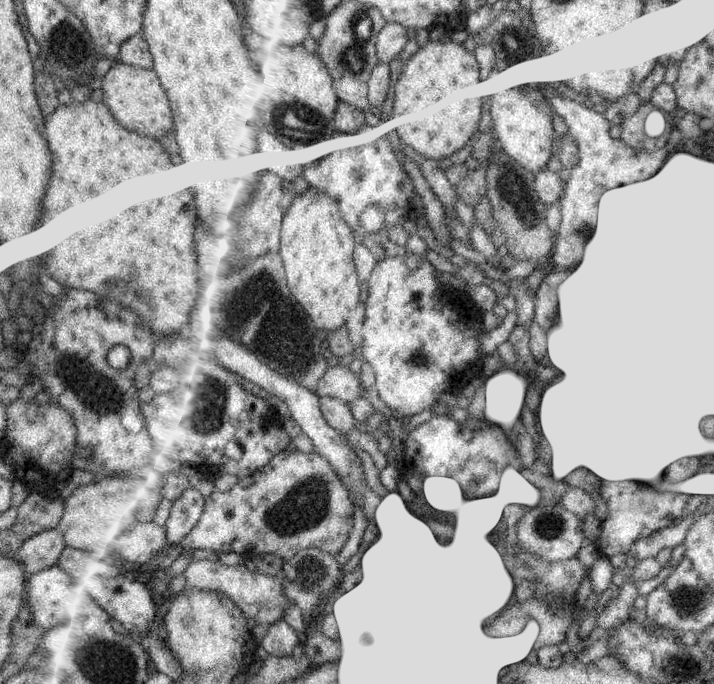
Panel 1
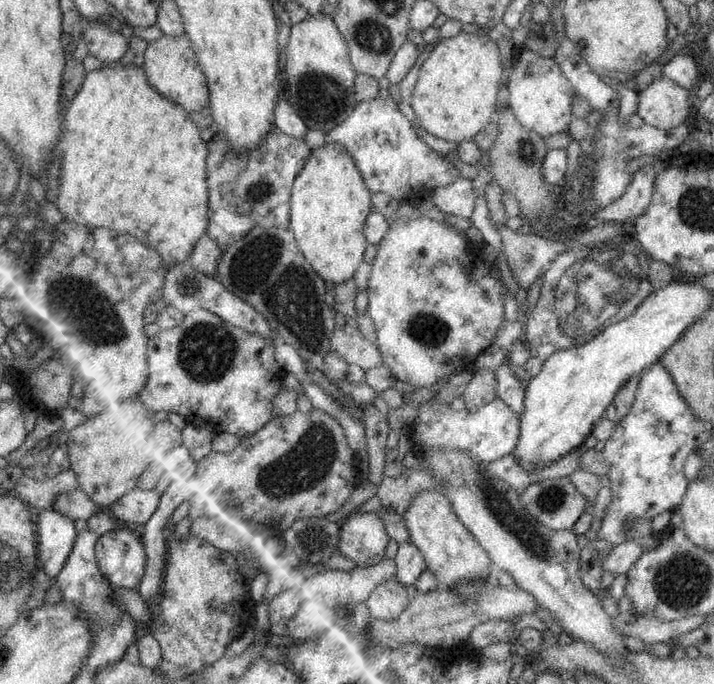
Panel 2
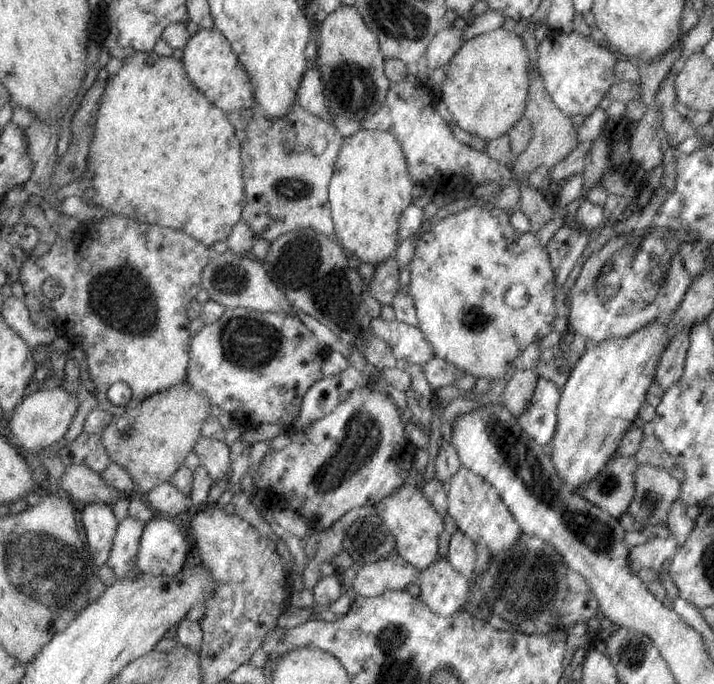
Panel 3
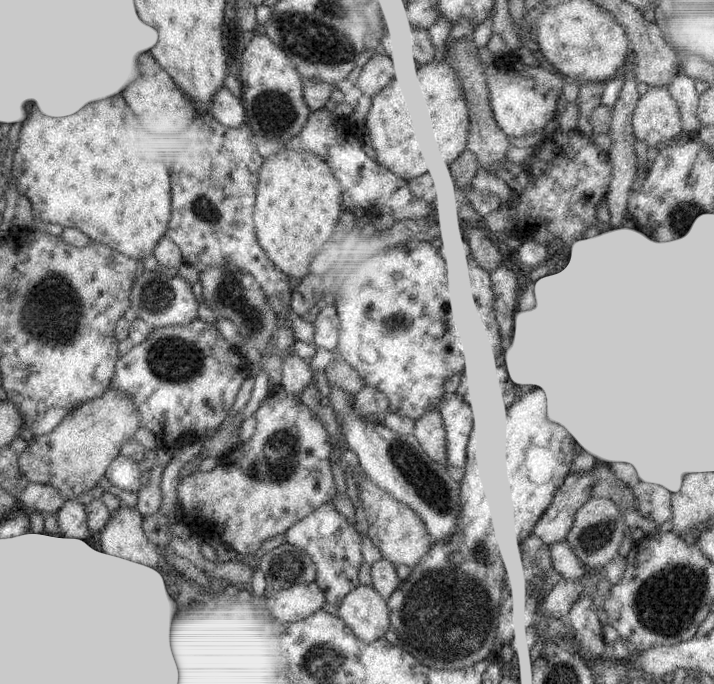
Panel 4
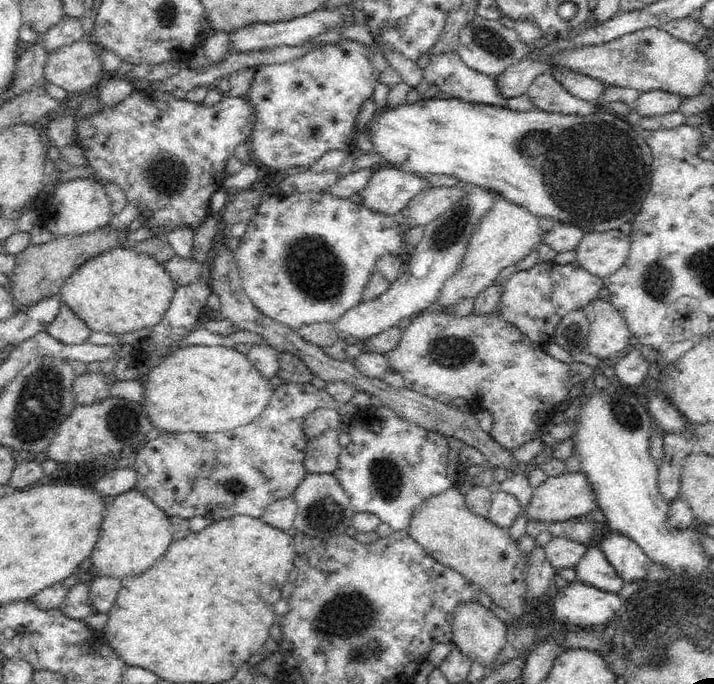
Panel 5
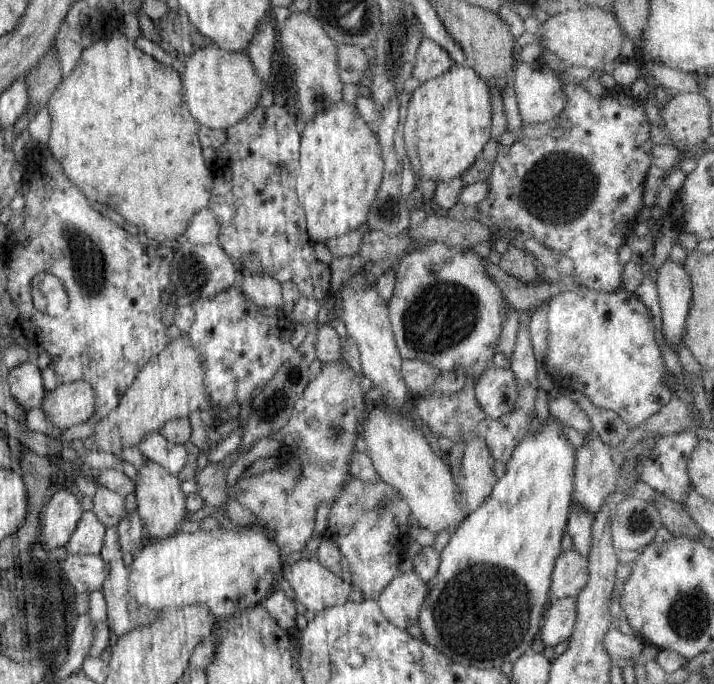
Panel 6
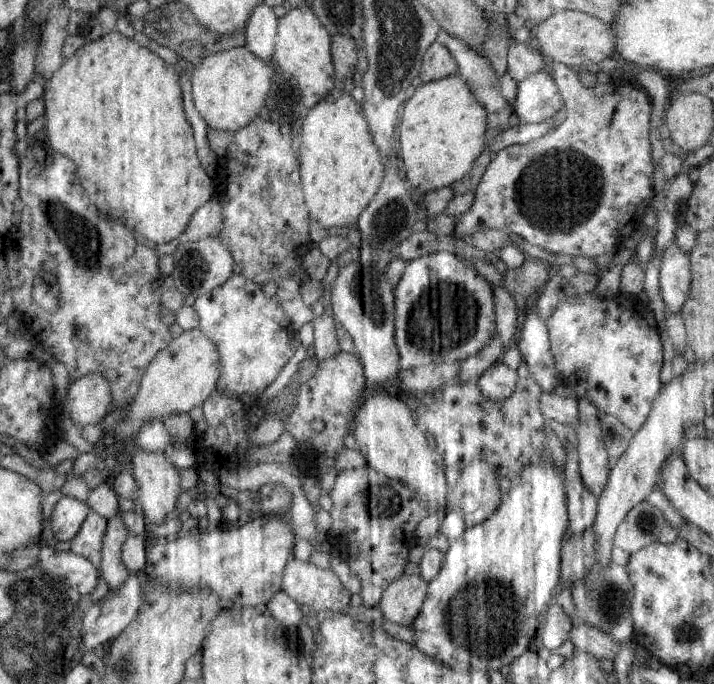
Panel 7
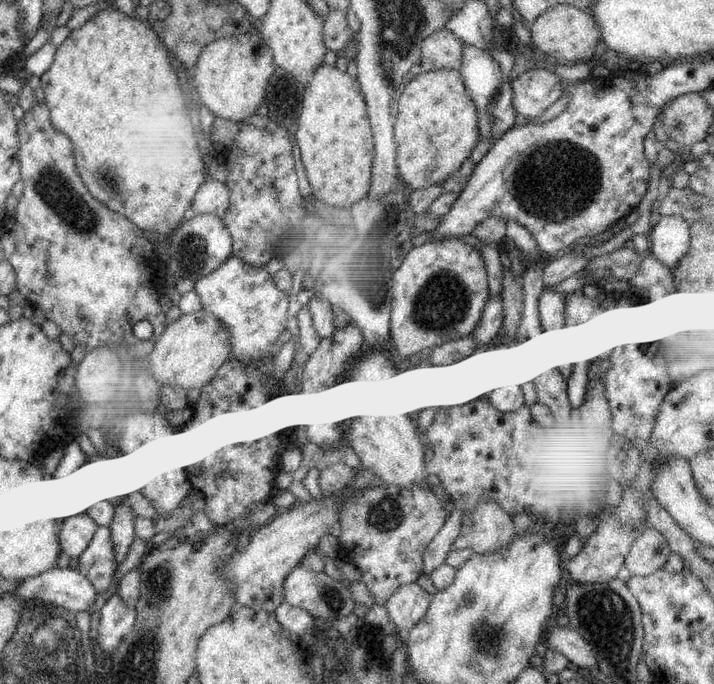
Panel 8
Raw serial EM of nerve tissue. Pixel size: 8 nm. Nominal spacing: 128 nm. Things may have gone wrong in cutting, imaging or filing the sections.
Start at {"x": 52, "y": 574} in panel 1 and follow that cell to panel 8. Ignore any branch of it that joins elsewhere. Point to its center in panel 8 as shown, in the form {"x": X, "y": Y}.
{"x": 76, "y": 532}

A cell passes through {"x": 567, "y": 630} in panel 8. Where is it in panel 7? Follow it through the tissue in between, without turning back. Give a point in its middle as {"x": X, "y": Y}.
{"x": 584, "y": 638}

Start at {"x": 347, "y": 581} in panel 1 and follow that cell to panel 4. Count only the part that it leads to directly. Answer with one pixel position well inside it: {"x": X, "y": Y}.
{"x": 333, "y": 544}

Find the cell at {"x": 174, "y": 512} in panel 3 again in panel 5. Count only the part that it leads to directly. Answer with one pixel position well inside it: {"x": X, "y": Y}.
{"x": 565, "y": 553}

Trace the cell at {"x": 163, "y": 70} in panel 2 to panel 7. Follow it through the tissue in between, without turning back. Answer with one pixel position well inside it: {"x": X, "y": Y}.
{"x": 229, "y": 88}

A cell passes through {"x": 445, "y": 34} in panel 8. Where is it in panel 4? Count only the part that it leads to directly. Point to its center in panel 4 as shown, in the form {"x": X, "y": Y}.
{"x": 378, "y": 71}

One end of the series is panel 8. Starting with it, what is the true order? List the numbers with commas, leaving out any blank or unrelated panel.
8, 7, 6, 5, 4, 3, 2, 1

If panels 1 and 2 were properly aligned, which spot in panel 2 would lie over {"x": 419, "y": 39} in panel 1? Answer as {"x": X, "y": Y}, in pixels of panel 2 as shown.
{"x": 444, "y": 20}

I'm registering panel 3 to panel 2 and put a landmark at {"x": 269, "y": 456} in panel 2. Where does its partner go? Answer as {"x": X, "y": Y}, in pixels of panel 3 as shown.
{"x": 315, "y": 450}

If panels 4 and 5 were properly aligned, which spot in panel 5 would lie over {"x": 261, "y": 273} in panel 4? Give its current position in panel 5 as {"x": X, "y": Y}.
{"x": 286, "y": 413}

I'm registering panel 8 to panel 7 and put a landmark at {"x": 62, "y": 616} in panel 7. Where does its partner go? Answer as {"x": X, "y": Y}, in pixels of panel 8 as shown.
{"x": 66, "y": 630}

